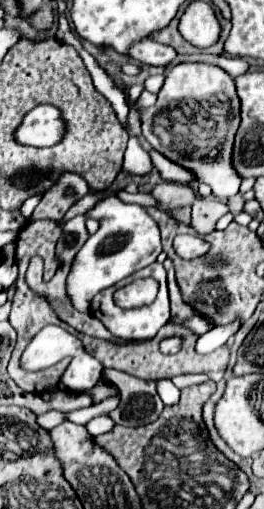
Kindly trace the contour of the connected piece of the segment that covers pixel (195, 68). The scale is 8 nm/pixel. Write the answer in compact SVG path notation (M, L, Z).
M177 64L167 74L159 98L151 108L137 106L143 85L129 89L129 108L139 112L143 138L169 160L193 170L199 182L211 186L217 200L227 200L239 192L241 178L231 166L233 138L239 128L239 98L235 92L233 78L209 64Z

